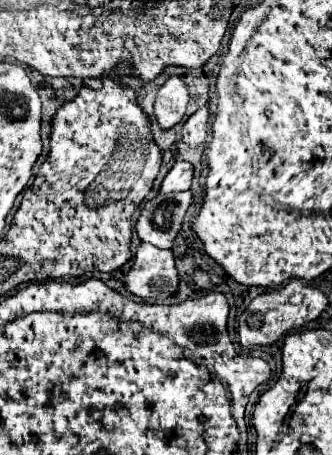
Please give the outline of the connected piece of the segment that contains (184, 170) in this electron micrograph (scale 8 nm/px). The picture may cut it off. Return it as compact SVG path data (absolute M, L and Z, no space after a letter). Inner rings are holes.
M188 160L176 162L172 166L172 170L168 172L168 176L162 182L160 192L168 194L168 192L180 192L180 190L188 190L192 186L192 178L194 178L194 166Z

